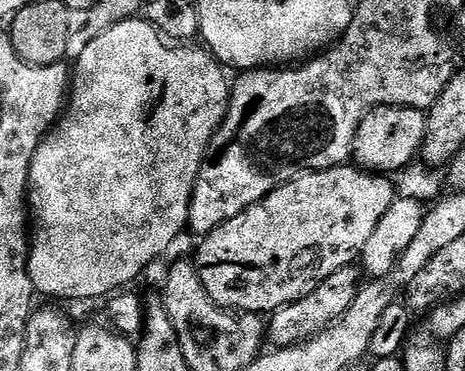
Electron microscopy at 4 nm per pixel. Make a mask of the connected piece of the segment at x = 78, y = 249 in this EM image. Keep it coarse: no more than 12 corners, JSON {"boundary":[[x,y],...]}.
{"boundary":[[144,18],[76,59],[31,161],[38,296],[186,230],[222,64]]}

